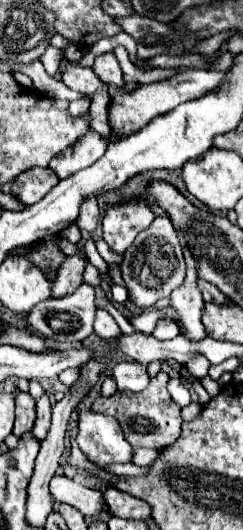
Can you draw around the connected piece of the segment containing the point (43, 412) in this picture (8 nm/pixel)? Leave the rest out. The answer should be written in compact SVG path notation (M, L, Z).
M44 392L36 400L36 422L34 422L34 428L32 428L32 434L38 440L42 440L48 434L48 428L50 428L50 410L52 410L50 392Z

